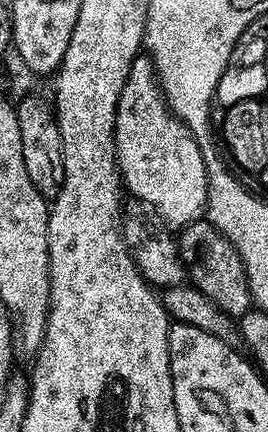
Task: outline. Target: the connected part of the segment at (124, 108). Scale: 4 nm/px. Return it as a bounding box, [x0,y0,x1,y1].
[114,56,208,228]

